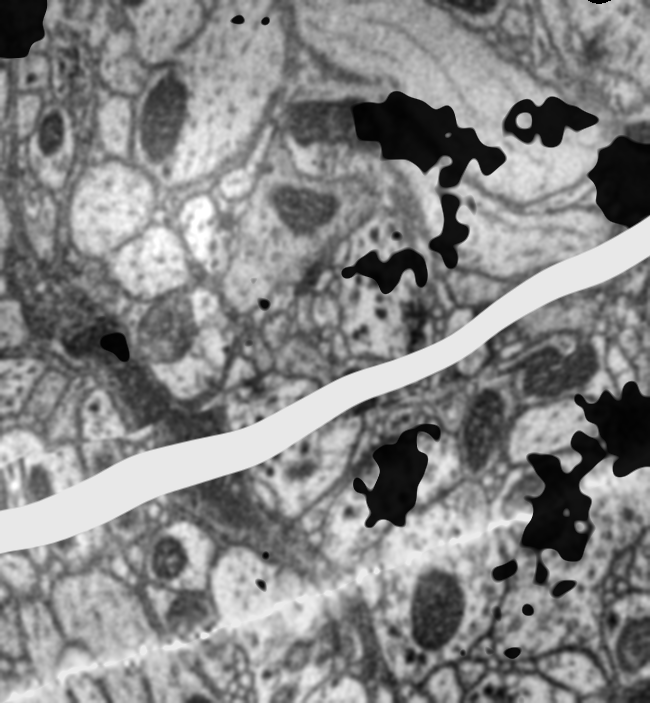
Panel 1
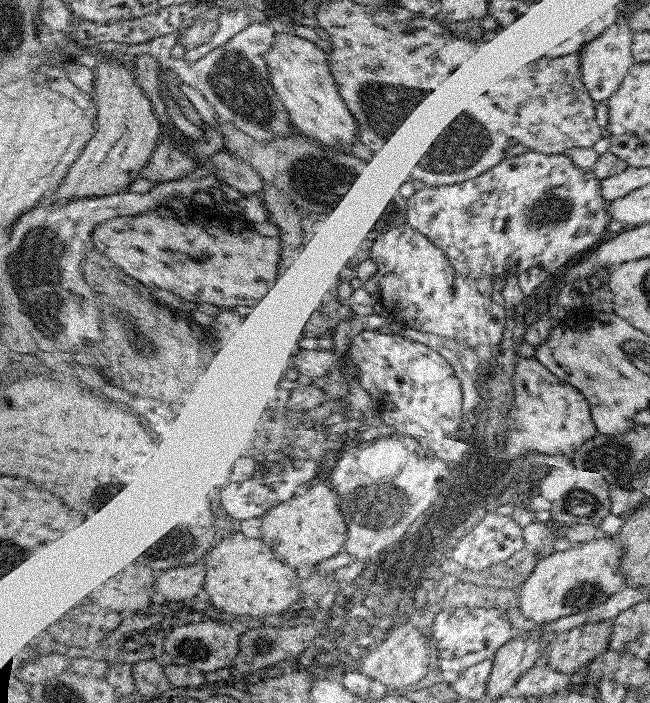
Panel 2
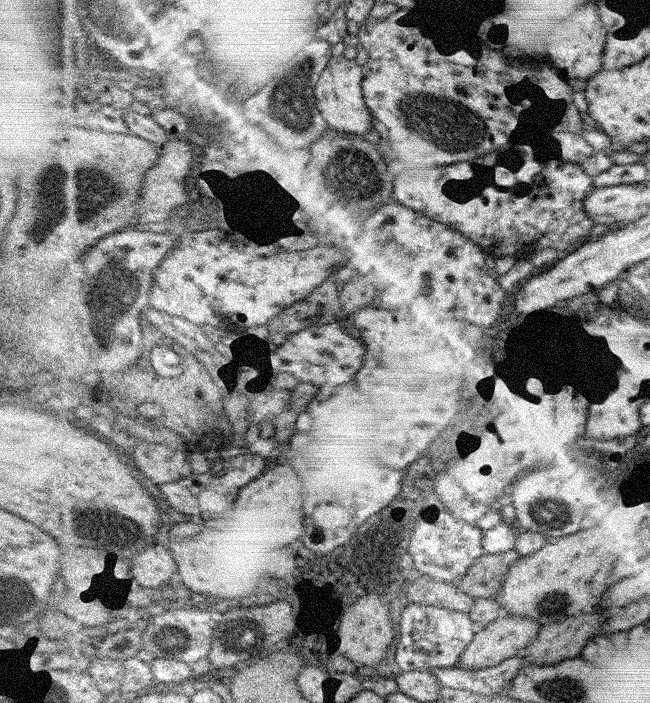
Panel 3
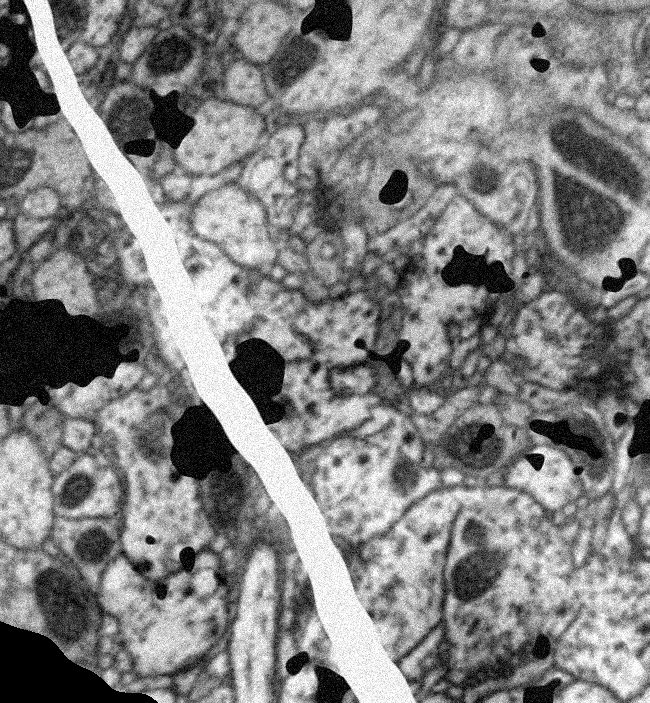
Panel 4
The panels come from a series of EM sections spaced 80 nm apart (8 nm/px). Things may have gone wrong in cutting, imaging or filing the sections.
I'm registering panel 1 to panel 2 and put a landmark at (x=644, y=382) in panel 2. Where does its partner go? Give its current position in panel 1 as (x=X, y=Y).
(x=268, y=681)

